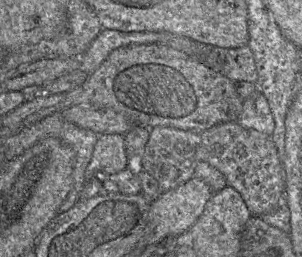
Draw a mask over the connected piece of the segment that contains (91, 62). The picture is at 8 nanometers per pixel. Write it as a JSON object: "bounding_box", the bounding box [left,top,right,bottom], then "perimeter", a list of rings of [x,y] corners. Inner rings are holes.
{"bounding_box":[80,29,158,74],"perimeter":[[[102,29],[86,52],[80,56],[80,70],[87,74],[92,73],[117,48],[128,45],[154,44],[157,42],[158,33],[156,32],[122,32]]]}

